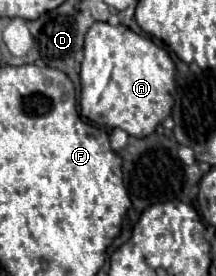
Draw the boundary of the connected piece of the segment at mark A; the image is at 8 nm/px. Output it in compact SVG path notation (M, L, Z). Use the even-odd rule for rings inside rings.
M97 21L89 27L85 35L85 57L81 63L81 115L91 123L119 127L133 137L147 137L155 131L155 127L171 115L173 107L173 91L175 91L175 65L167 49L155 45L149 37L141 37L125 25L109 25Z

